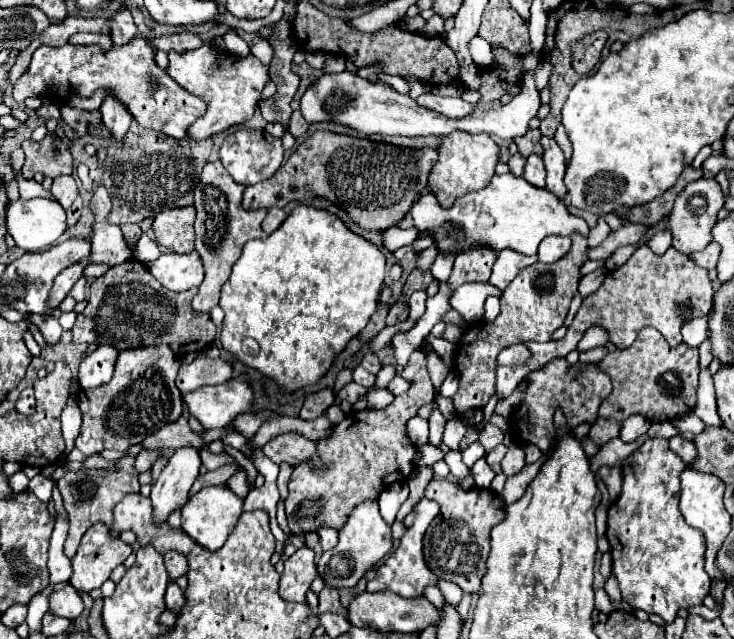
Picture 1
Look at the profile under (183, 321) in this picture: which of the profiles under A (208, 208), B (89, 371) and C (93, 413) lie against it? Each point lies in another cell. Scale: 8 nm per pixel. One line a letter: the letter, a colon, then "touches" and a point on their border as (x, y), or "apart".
A: touches (193, 307)
B: touches (111, 346)
C: touches (155, 344)

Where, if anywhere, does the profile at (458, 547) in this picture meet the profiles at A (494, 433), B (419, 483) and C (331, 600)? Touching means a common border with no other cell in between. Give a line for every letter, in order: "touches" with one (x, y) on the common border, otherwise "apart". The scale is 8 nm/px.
A: apart
B: touches (426, 486)
C: apart

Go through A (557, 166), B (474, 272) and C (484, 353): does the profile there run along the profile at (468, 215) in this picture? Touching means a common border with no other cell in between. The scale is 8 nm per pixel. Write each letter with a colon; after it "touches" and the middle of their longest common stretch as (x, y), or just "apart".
A: touches (554, 194)
B: touches (479, 246)
C: touches (578, 234)

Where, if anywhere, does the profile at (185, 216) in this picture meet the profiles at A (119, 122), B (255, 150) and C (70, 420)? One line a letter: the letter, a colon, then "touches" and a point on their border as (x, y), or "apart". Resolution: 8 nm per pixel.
A: apart
B: apart
C: apart

